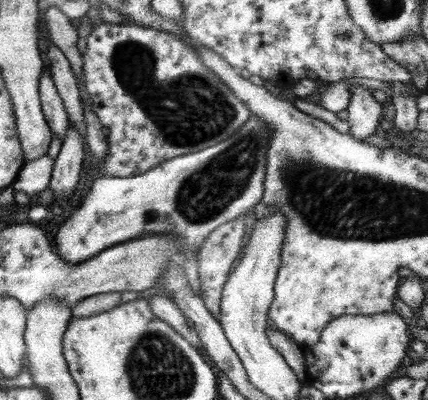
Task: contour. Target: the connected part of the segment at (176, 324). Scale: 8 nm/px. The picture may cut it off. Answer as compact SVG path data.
M156 294L156 296L147 298L147 304L154 316L166 322L176 332L179 332L193 348L196 348L198 351L200 347L203 348L199 342L196 330L186 324L182 312L171 302L170 297Z

